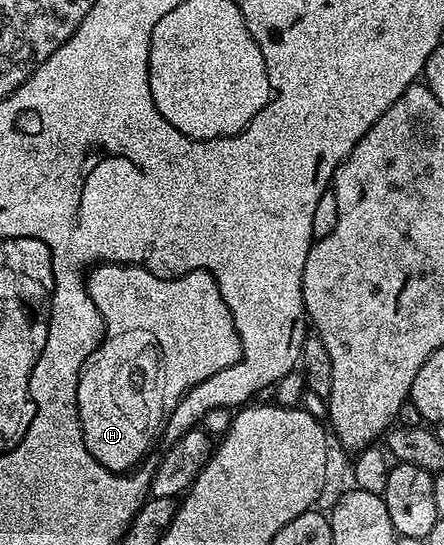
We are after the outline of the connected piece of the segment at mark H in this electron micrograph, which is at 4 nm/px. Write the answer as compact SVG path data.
M98 263L88 270L85 290L105 320L105 338L83 363L77 388L77 410L87 451L112 473L127 473L146 460L157 436L165 433L171 411L191 387L219 375L241 360L241 340L235 319L219 291L217 281L205 269L182 277L157 277L141 265Z

